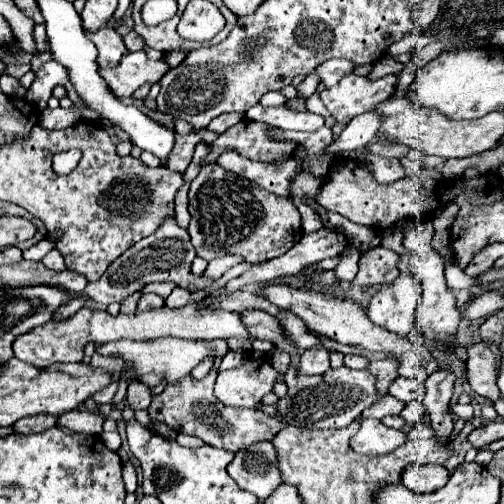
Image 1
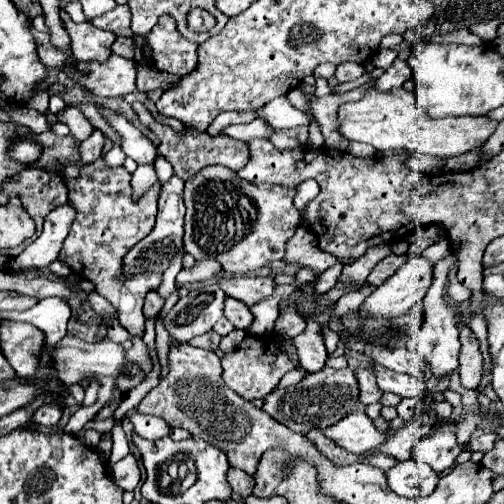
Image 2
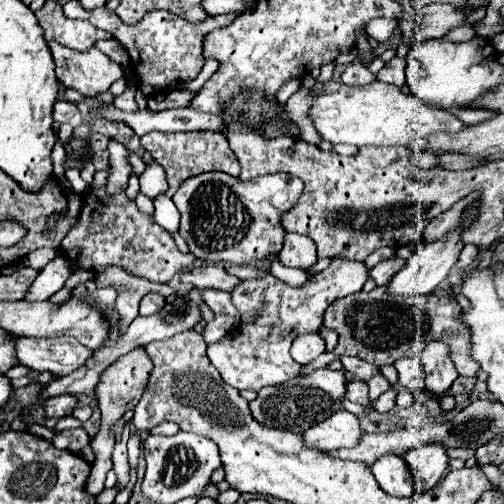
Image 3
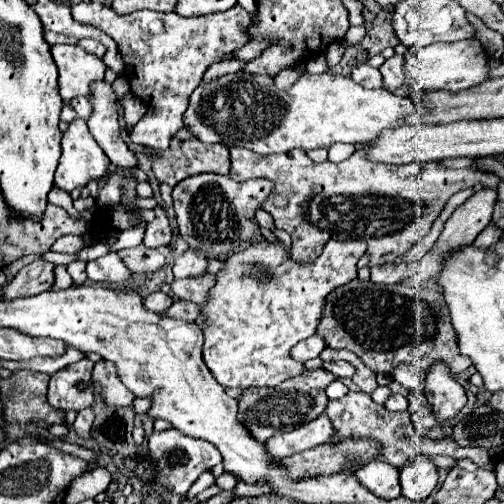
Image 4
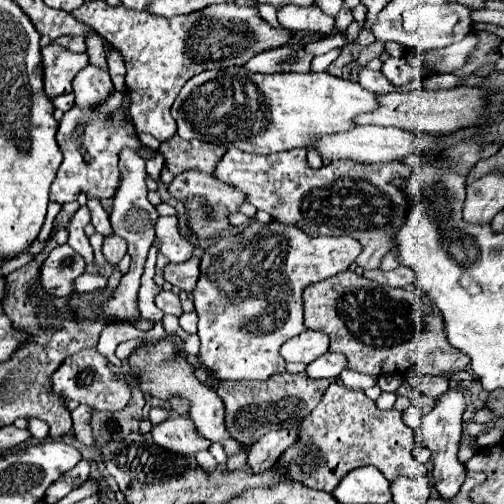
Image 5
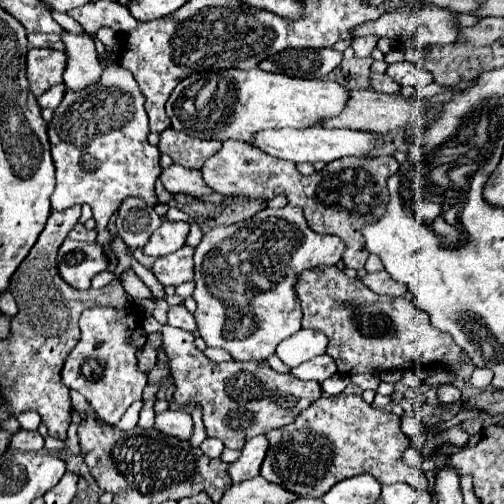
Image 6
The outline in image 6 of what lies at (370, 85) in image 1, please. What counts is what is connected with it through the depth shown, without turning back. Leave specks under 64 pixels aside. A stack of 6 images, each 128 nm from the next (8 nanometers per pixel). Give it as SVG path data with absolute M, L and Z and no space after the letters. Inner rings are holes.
M394 62L388 66L386 74L400 86L414 86L416 90L432 82L432 74L412 62Z

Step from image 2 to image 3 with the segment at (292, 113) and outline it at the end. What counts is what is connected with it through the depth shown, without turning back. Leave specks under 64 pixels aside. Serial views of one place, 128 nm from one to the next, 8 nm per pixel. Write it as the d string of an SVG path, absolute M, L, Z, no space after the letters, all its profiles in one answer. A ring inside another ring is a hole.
M291 78L286 84L282 85L278 92L278 101L281 104L285 104L290 96L297 91L302 85L302 78Z

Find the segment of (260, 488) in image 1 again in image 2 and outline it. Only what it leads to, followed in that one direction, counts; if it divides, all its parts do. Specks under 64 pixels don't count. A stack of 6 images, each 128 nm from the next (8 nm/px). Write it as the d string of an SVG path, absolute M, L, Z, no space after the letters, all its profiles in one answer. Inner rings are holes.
M230 468L230 470L228 470L228 482L232 484L232 490L234 490L236 494L240 494L242 498L252 496L252 490L254 490L254 486L256 486L256 480L254 480L250 474L242 472L240 468Z

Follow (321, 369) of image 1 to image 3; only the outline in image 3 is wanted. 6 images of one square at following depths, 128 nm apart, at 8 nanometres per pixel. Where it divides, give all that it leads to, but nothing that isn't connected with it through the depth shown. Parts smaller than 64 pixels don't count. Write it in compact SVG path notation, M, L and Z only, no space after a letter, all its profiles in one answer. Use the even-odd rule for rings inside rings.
M288 232L284 238L284 248L280 252L280 262L296 266L306 272L308 278L314 278L310 268L318 262L316 256L316 244L312 238L296 232ZM310 332L310 334L300 334L294 338L292 342L292 358L300 364L306 366L310 364L314 358L318 358L322 352L326 350L324 340L320 338L320 334Z

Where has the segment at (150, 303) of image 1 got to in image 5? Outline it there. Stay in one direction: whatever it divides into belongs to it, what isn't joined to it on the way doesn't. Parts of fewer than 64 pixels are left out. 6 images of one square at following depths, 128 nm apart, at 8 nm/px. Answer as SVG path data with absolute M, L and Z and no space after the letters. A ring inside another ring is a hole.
M160 292L156 298L154 298L154 304L164 312L164 314L174 314L174 316L180 316L182 314L182 308L180 308L180 298L172 292Z

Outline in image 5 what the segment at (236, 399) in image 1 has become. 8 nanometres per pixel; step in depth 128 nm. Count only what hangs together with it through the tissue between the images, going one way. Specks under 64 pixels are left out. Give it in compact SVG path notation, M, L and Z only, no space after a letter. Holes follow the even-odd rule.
M256 220L250 222L248 228L242 230L242 234L234 234L234 236L222 236L222 238L216 238L212 242L212 246L204 252L204 258L200 262L200 280L196 284L196 290L192 292L194 294L194 306L196 306L196 312L198 312L198 336L200 336L200 362L210 368L220 380L230 380L230 382L236 382L236 380L268 380L270 376L274 374L282 374L286 372L286 362L284 358L280 356L280 348L286 340L306 332L308 328L304 326L304 300L302 300L302 294L308 286L320 282L320 280L326 280L326 278L332 278L344 270L350 268L350 264L358 258L358 254L362 252L362 244L350 236L306 236L304 232L300 232L298 228L292 228L292 226L284 226L284 224L276 224L274 220L266 226L260 226Z

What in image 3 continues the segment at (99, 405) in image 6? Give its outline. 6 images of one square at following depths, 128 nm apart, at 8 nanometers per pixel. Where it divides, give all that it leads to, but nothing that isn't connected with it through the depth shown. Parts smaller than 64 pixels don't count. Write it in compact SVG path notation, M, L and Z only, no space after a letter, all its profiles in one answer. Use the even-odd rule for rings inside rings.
M56 396L44 404L44 414L48 420L60 420L72 414L76 406L76 396Z

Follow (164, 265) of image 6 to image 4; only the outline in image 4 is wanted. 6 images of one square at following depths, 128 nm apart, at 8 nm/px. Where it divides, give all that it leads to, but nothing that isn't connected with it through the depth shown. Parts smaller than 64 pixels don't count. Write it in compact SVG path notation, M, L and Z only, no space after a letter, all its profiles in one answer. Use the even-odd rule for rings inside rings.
M214 274L200 276L200 278L184 278L184 280L174 280L172 292L174 292L174 296L178 296L182 300L190 300L190 302L198 304L200 308L204 308L214 284L216 284Z

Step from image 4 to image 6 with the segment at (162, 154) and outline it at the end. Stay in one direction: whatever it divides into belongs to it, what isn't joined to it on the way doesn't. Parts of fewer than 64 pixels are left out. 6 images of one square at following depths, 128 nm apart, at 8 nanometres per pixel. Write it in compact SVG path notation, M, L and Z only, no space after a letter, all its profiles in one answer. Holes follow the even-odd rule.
M168 128L160 134L158 150L162 154L168 154L174 160L174 164L200 170L204 162L220 150L220 146L222 142L218 140L200 140Z

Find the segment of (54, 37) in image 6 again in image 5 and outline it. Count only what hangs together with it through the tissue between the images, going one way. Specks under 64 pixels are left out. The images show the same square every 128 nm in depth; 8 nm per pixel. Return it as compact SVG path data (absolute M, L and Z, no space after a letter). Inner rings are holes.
M62 36L60 40L56 40L56 44L72 50L72 52L86 52L86 38L84 36Z

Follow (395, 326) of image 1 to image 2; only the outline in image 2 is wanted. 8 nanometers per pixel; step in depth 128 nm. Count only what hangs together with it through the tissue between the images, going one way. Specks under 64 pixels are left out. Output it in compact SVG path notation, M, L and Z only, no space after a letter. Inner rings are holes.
M412 256L412 258L406 260L406 264L394 276L390 276L384 284L380 284L364 300L360 310L366 312L366 316L370 316L370 318L384 318L384 320L392 320L392 318L404 316L404 314L408 314L408 310L416 302L420 302L426 296L430 284L432 284L432 262L428 258L424 258L424 256Z

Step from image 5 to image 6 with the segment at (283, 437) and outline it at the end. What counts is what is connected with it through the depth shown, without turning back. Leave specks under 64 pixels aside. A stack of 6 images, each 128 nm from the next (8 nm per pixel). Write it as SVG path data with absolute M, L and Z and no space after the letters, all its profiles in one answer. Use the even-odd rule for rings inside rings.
M264 434L254 436L246 442L246 446L242 448L242 456L230 464L230 476L234 482L242 482L242 480L250 480L256 478L260 474L260 466L266 458L268 452L268 438Z

